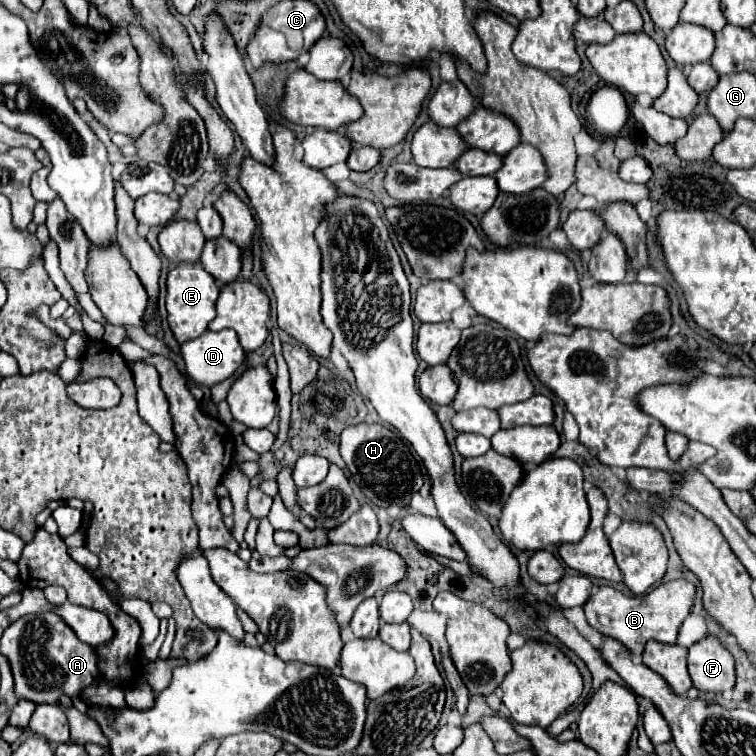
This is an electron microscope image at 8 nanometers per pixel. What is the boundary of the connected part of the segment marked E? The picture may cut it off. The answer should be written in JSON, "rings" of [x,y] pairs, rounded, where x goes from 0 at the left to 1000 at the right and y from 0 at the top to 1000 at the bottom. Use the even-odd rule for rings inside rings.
{"rings":[[[263,345],[253,348],[253,351],[234,351],[234,353],[224,356],[224,361],[221,361],[221,393],[218,393],[221,425],[224,425],[224,433],[231,440],[237,454],[258,448],[274,435],[279,422],[284,419],[287,393],[290,393],[287,374],[284,374],[282,364],[276,364]]]}

